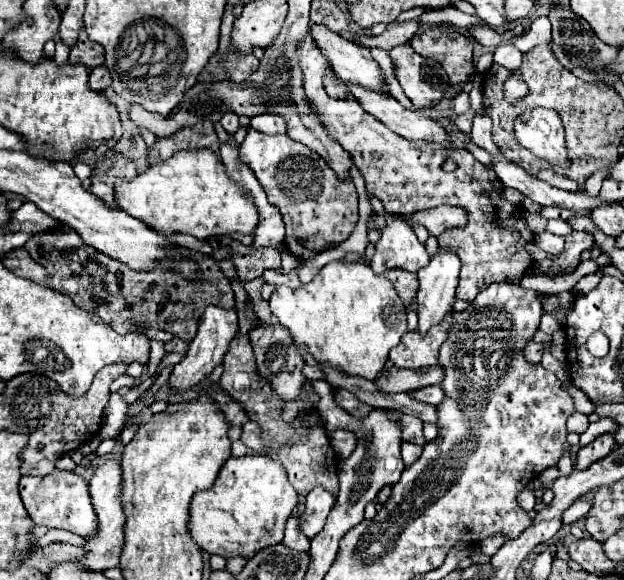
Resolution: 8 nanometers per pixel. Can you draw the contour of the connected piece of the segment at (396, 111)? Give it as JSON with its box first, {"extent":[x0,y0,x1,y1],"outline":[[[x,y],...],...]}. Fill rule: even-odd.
{"extent":[324,79,452,147],"outline":[[[324,79],[324,85],[326,85],[328,95],[332,95],[332,97],[346,97],[350,93],[354,99],[358,99],[358,103],[368,113],[372,113],[376,119],[386,123],[388,129],[392,129],[394,133],[398,133],[400,137],[404,137],[408,141],[426,141],[426,143],[438,143],[442,147],[452,147],[452,137],[450,137],[450,133],[446,131],[446,127],[440,121],[424,117],[418,109],[406,109],[400,101],[396,101],[390,95],[380,95],[376,91],[364,91],[362,87],[356,87],[352,83],[344,81],[344,79]]]}

